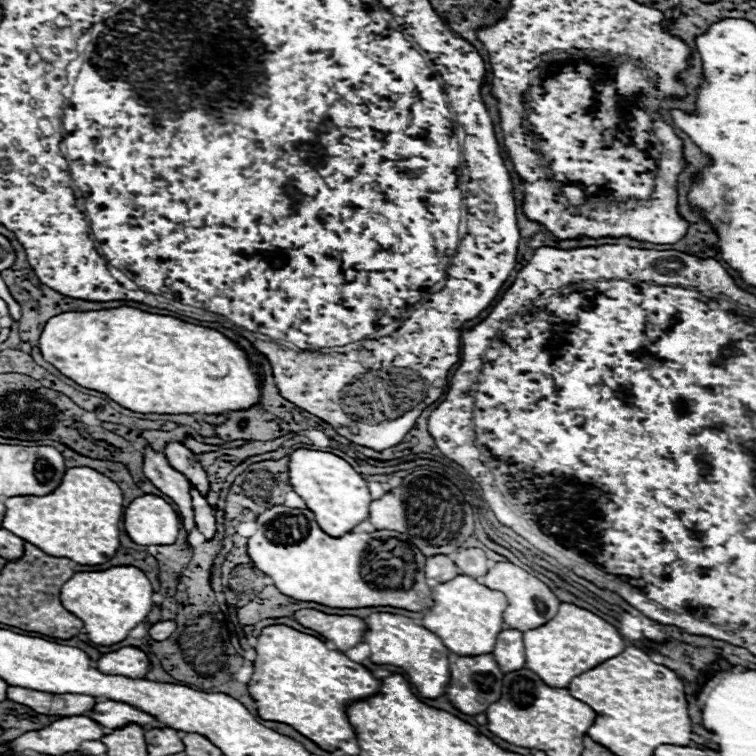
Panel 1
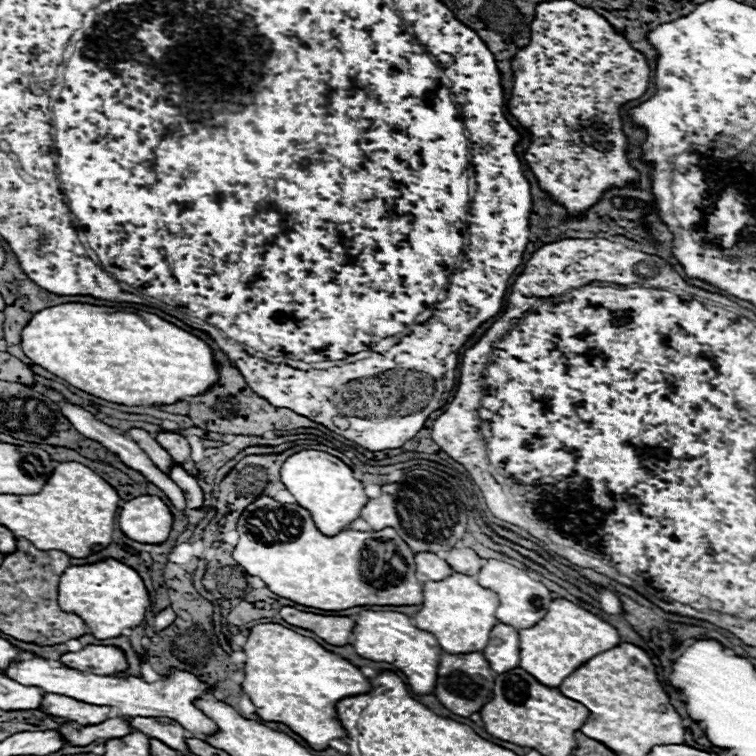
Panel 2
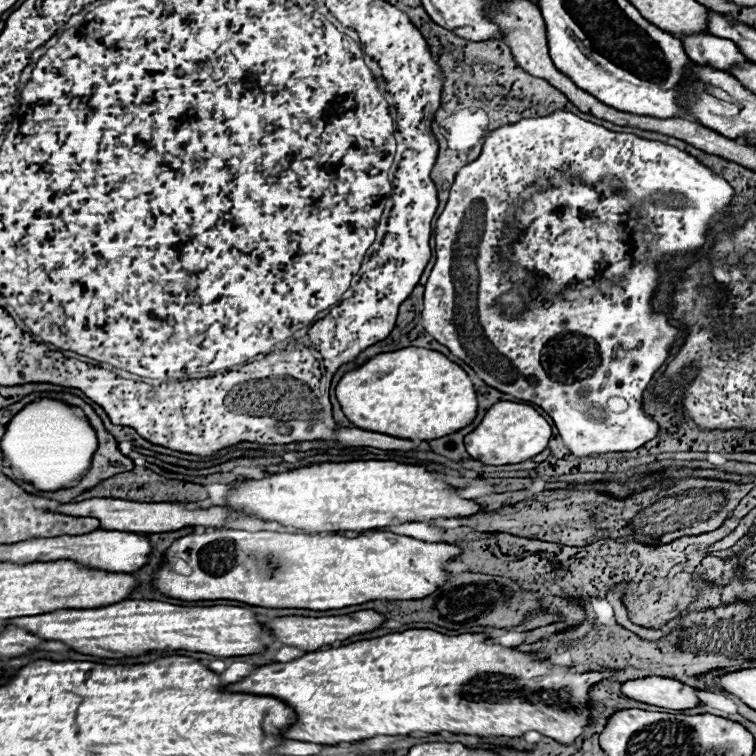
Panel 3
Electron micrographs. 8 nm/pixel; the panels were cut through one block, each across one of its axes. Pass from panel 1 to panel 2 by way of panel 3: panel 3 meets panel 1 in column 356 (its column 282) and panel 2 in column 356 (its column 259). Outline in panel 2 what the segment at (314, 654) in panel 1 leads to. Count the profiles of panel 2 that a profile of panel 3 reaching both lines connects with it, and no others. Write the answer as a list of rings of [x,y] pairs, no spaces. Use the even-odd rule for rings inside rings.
[[[256,624],[244,652],[248,660],[244,662],[242,690],[256,706],[256,714],[266,722],[286,724],[314,750],[324,750],[330,740],[346,736],[336,716],[336,702],[372,690],[368,678],[348,660],[280,624]]]

